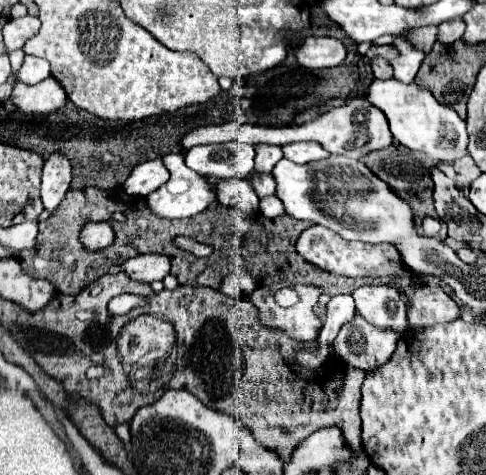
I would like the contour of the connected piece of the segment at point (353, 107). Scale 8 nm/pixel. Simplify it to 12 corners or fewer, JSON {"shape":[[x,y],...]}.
{"shape":[[354,98],[302,126],[244,122],[200,126],[192,146],[240,140],[314,140],[328,152],[362,158],[392,146],[382,110]]}

